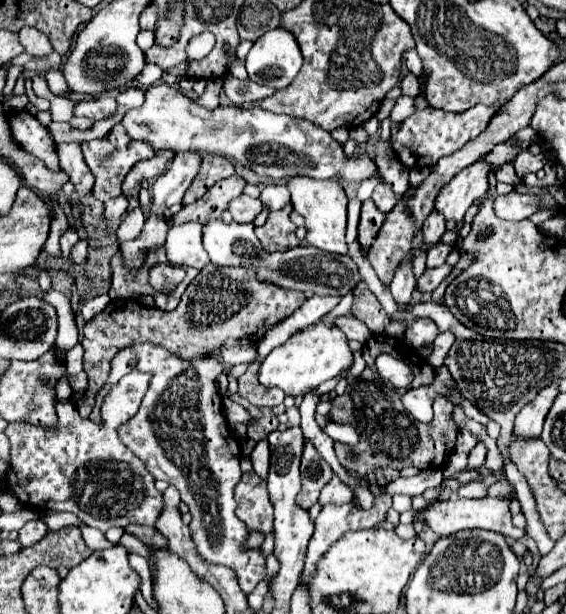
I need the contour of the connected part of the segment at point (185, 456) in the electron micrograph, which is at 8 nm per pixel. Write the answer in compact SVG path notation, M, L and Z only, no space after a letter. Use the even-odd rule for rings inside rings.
M137 343L137 345L121 349L111 361L111 373L109 373L105 385L95 395L95 407L89 415L89 419L93 423L101 423L99 407L101 407L103 397L123 375L127 375L131 371L133 363L137 363L135 367L139 371L149 373L151 379L149 379L149 389L141 401L137 415L119 427L119 439L145 463L147 471L153 475L153 479L163 479L181 493L181 501L189 505L189 511L193 515L189 529L191 529L191 537L195 541L199 555L213 565L225 565L225 567L233 569L241 591L245 595L249 595L257 587L257 583L261 581L261 577L265 573L265 559L263 559L259 549L243 551L247 531L245 531L245 525L241 525L241 521L235 515L235 499L233 499L233 489L241 481L241 469L239 469L241 447L239 447L237 437L231 433L231 429L225 421L223 399L215 387L217 375L223 373L223 365L219 361L219 355L181 359L181 357L169 353L167 349L157 347L155 343Z

